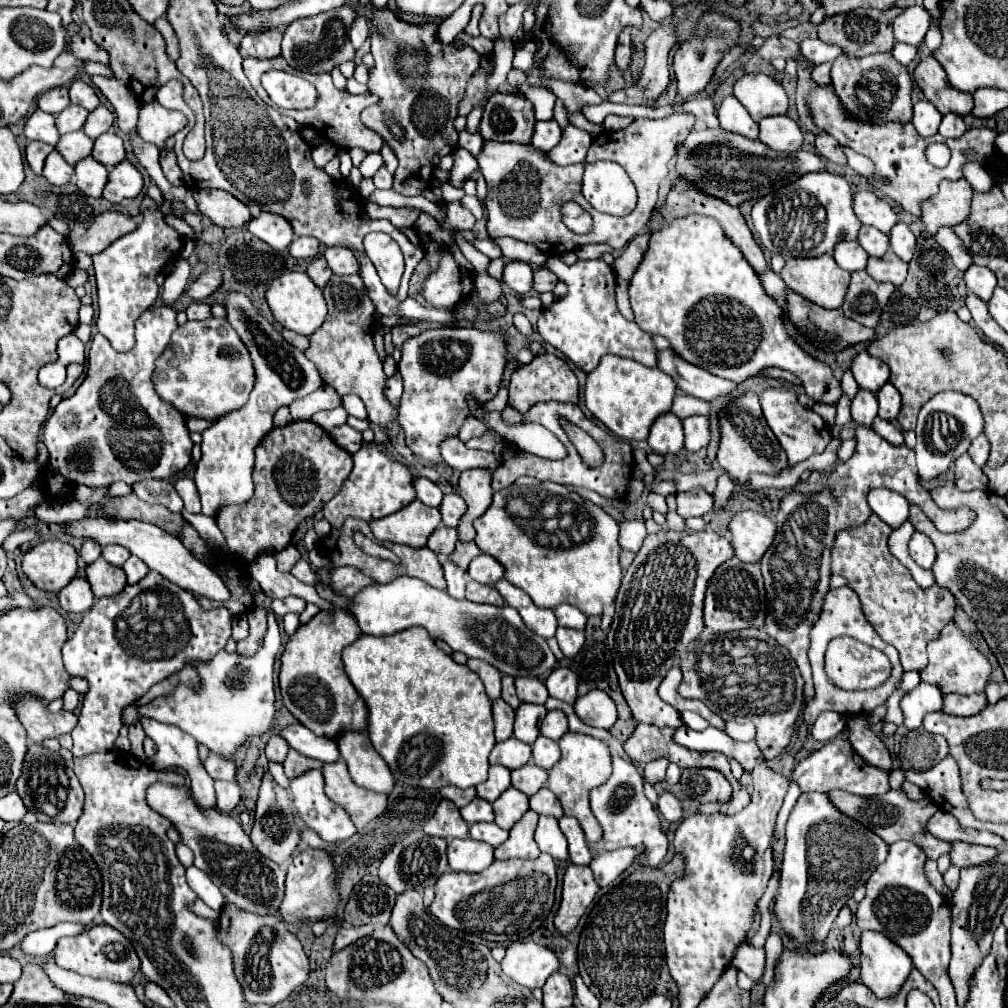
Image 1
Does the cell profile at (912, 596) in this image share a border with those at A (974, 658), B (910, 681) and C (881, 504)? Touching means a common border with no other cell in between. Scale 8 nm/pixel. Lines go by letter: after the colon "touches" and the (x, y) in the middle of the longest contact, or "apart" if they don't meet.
A: touches (932, 640)
B: touches (911, 670)
C: touches (883, 520)

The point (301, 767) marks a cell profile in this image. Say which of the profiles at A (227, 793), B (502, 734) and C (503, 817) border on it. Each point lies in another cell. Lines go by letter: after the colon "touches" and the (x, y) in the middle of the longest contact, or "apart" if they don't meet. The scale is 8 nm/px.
A: apart
B: apart
C: apart

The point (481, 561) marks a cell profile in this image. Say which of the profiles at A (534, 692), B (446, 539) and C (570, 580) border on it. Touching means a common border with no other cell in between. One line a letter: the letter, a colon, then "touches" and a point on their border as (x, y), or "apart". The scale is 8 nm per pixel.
A: apart
B: apart
C: touches (497, 560)

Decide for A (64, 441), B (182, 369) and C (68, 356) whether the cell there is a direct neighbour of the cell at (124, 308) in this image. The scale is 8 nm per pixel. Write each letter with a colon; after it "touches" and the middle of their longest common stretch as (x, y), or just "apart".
A: touches (135, 333)
B: apart
C: apart

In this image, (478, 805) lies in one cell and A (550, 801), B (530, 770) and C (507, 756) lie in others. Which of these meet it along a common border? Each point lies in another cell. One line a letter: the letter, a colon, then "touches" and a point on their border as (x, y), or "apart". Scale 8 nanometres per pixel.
A: apart
B: apart
C: apart

